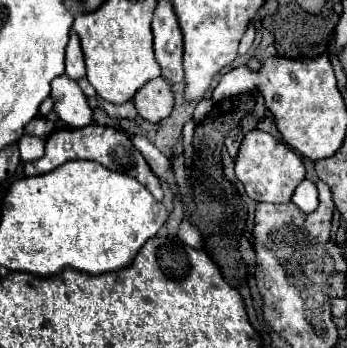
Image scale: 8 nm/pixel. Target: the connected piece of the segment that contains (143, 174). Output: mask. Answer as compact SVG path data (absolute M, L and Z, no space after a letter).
M89 125L89 127L83 127L81 131L69 131L69 129L55 129L53 135L47 137L47 143L45 143L45 155L37 161L31 161L31 163L25 163L25 175L41 175L41 173L49 173L53 171L55 167L71 161L71 159L91 159L91 161L97 161L101 163L103 167L107 169L113 169L113 171L121 171L125 175L131 175L135 177L139 183L143 183L151 195L157 199L157 201L163 201L163 189L161 189L161 183L159 179L153 175L153 171L149 171L149 165L147 161L143 159L143 155L135 149L135 145L131 143L131 139L121 131L121 129L115 129L115 127L105 127L105 125Z

